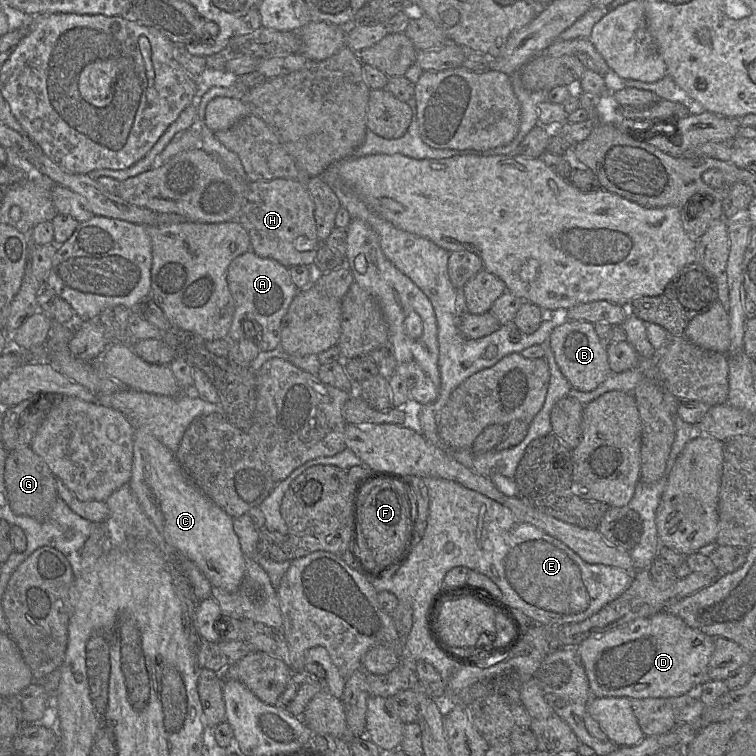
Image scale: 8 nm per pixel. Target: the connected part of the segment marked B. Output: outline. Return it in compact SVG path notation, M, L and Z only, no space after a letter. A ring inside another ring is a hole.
M563 320L548 338L556 363L572 388L581 392L596 389L611 373L607 347L595 331L593 323L577 320Z

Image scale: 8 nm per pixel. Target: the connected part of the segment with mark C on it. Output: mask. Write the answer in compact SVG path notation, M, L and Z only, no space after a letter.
M134 428L133 467L128 484L168 546L192 561L212 587L230 593L238 590L245 574L246 557L234 532L233 518L190 481L175 453L140 428Z

